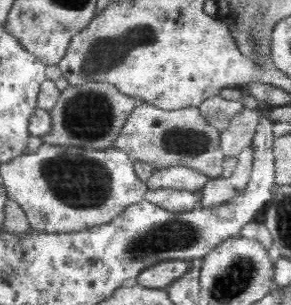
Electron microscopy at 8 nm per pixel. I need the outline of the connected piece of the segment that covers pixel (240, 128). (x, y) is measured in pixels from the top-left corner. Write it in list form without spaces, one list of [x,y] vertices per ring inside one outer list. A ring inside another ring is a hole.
[[[242,108],[242,112],[232,118],[230,126],[221,131],[221,150],[227,156],[238,156],[245,148],[253,143],[261,111]]]

